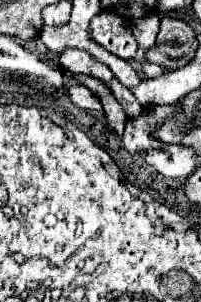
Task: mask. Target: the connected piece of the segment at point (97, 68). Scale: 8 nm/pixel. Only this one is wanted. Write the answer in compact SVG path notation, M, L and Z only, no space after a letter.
M69 50L63 56L59 56L59 62L65 70L69 70L73 74L89 74L105 84L109 84L113 80L111 70L105 64L93 60L85 50Z

